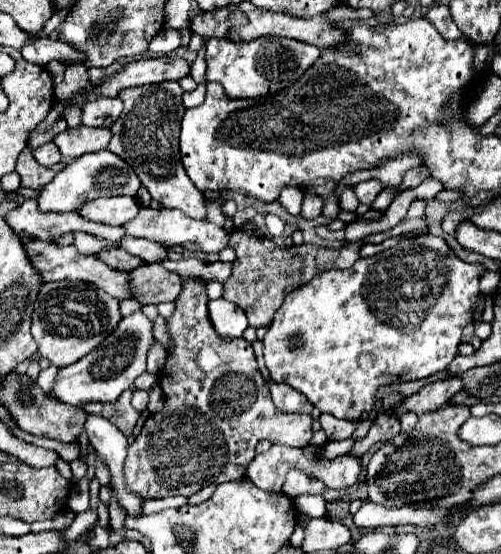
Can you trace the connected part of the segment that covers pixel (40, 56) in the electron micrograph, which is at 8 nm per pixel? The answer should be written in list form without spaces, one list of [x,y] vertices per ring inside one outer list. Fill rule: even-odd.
[[[32,37],[30,41],[24,43],[24,47],[20,51],[26,61],[38,63],[38,65],[46,65],[52,59],[58,59],[64,63],[80,63],[82,61],[82,53],[68,47],[68,43],[52,41],[48,37]]]

